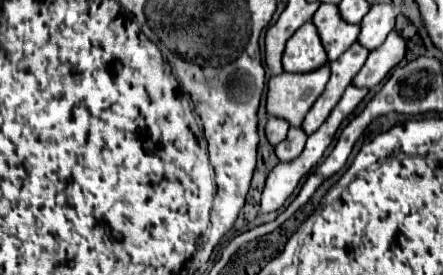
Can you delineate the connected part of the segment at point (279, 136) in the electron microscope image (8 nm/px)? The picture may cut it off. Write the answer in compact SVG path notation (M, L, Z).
M268 118L268 122L266 122L266 128L264 128L264 132L266 132L266 138L268 138L268 142L272 144L272 146L278 146L284 138L286 138L286 134L288 134L288 122L286 120L282 120L282 118Z

